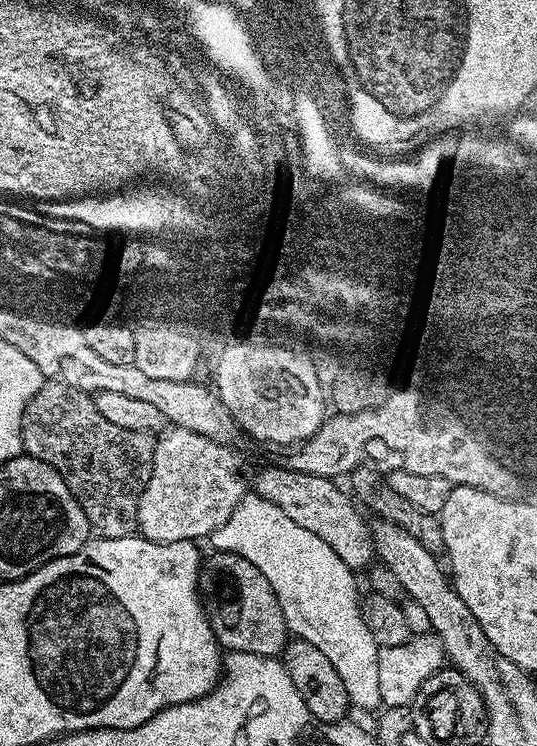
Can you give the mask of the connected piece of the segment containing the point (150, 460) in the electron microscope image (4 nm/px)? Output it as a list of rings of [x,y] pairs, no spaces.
[[[52,378],[40,387],[38,394],[34,394],[34,398],[30,398],[24,408],[22,442],[27,455],[54,466],[54,470],[62,474],[66,486],[70,486],[70,494],[74,494],[78,506],[82,506],[82,514],[86,514],[89,529],[97,537],[113,540],[126,538],[137,531],[138,502],[146,482],[150,482],[154,466],[156,440],[149,433],[113,426],[98,411],[98,406],[94,406],[89,393]]]

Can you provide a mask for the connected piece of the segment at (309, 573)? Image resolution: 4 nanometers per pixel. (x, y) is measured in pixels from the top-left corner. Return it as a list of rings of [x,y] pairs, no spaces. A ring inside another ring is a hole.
[[[245,494],[242,502],[234,508],[234,514],[222,522],[218,530],[214,530],[210,537],[211,546],[218,552],[233,552],[246,562],[254,562],[262,574],[266,574],[266,582],[270,582],[270,590],[278,598],[278,606],[282,606],[282,614],[286,618],[286,626],[289,633],[297,640],[310,642],[310,646],[318,646],[334,670],[342,678],[346,685],[346,694],[353,705],[360,708],[381,707],[380,695],[378,694],[378,658],[381,647],[377,644],[374,634],[370,634],[370,626],[366,626],[366,618],[362,607],[362,592],[356,589],[357,573],[318,534],[310,534],[303,526],[298,526],[287,516],[285,511],[280,510],[274,502],[266,502],[266,498],[255,494]]]

